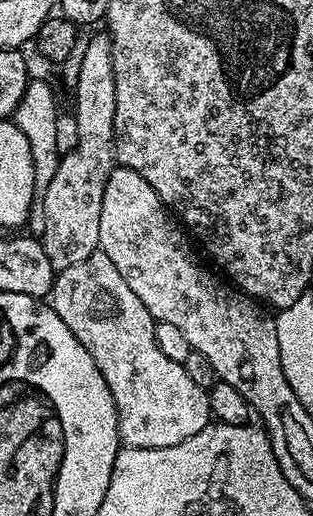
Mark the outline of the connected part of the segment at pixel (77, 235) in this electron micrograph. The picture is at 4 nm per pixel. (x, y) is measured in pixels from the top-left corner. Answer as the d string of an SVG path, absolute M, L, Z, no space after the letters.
M101 32L86 46L86 52L80 56L79 74L77 81L73 83L74 88L74 126L78 129L78 139L74 142L74 147L70 151L63 153L59 160L59 166L56 168L55 176L51 183L41 195L40 201L44 212L44 230L40 233L40 241L44 252L48 255L48 260L52 264L55 272L68 268L88 256L92 256L98 250L98 241L100 240L100 208L104 204L104 188L108 184L108 176L111 170L115 169L116 159L114 156L114 117L116 116L116 80L112 72L112 44L110 43L109 33Z

